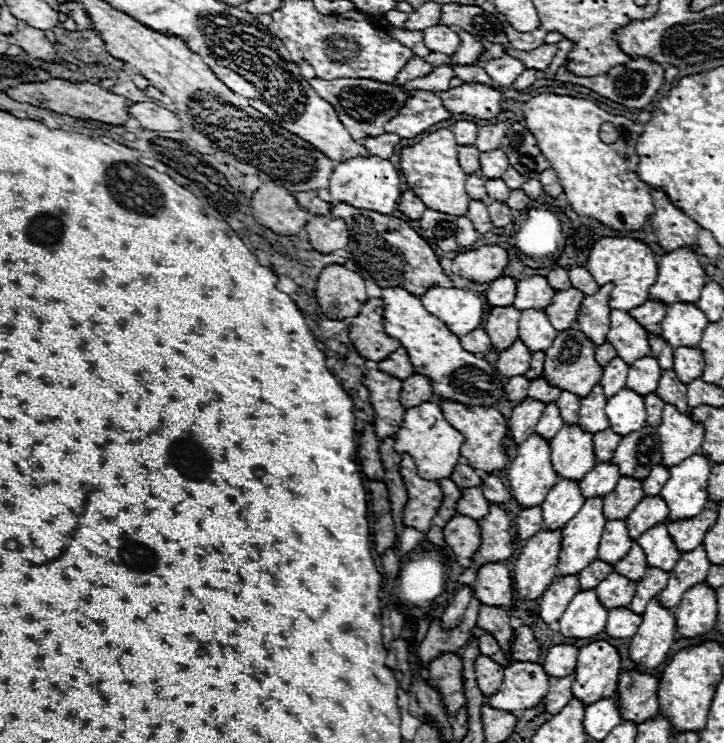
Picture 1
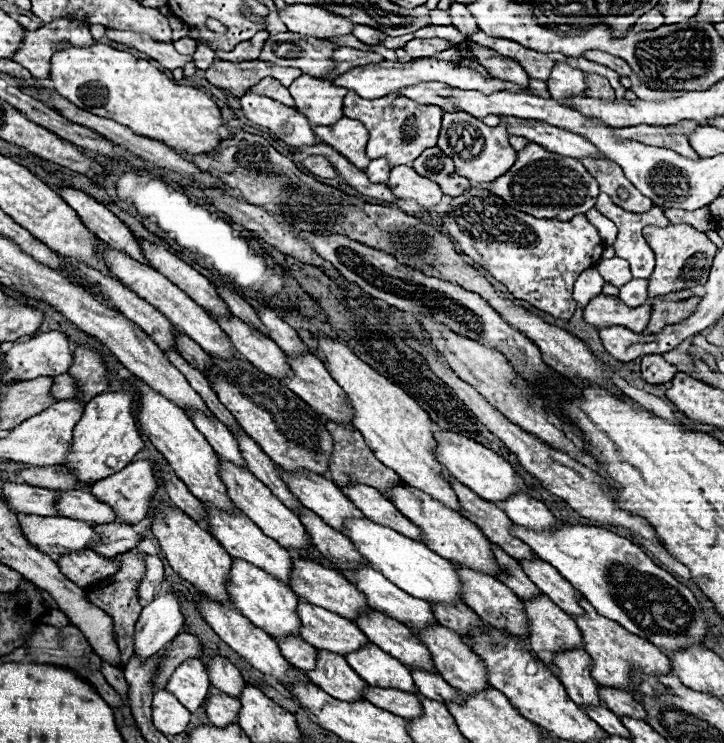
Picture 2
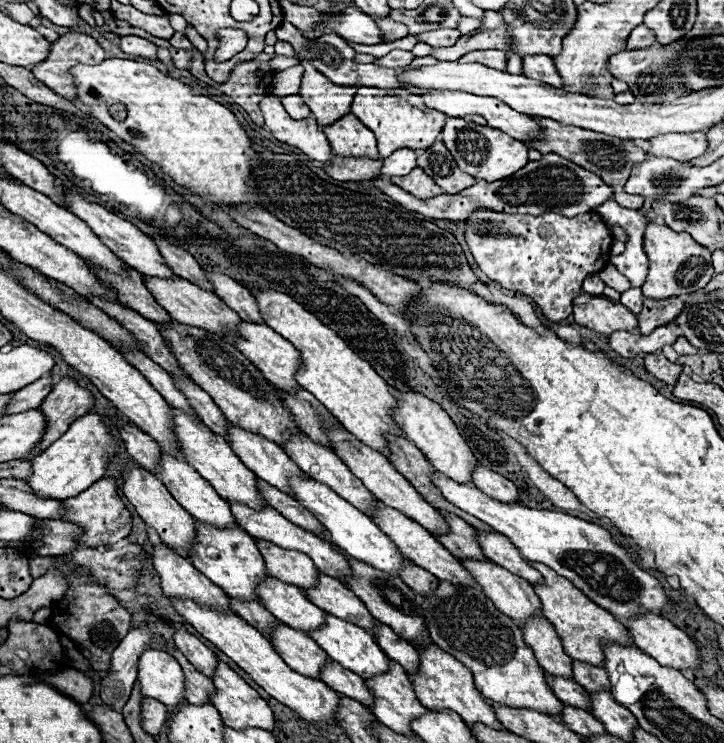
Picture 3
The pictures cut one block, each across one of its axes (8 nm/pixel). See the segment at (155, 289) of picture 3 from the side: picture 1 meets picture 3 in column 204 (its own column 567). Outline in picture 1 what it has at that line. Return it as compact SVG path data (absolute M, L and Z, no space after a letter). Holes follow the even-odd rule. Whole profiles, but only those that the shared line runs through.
M570 288L566 292L556 292L550 306L544 308L544 312L550 318L550 324L554 326L554 330L562 332L562 330L568 330L568 328L574 326L582 300L584 300L582 292L578 292L576 288L574 290Z

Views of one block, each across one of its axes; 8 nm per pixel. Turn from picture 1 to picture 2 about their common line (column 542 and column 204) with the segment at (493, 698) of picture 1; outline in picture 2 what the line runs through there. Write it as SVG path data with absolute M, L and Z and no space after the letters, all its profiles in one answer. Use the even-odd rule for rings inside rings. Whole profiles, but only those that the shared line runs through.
M190 658L182 662L164 686L164 690L172 692L178 698L178 702L190 712L194 712L198 706L204 704L204 698L208 696L208 688L210 688L206 668L204 664L202 666L200 664L202 662L198 658Z

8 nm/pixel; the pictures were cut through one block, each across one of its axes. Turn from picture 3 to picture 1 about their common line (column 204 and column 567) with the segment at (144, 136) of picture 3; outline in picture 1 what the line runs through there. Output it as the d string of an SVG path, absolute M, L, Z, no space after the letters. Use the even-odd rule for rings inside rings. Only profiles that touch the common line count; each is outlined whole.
M558 94L534 96L522 104L522 112L526 116L526 128L534 132L540 152L556 170L558 182L576 214L592 216L616 232L644 230L648 218L654 214L654 198L636 174L638 132L632 120L608 114L590 100ZM604 122L612 122L620 132L614 144L604 144L598 138Z

